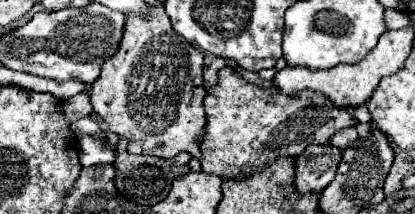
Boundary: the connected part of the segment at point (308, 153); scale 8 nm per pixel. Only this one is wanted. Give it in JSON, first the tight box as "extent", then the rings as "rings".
{"extent":[294,144,342,194],"rings":[[[330,144],[308,146],[296,158],[296,176],[294,176],[296,192],[320,194],[326,188],[326,184],[332,182],[332,178],[336,176],[340,156],[342,152]]]}

